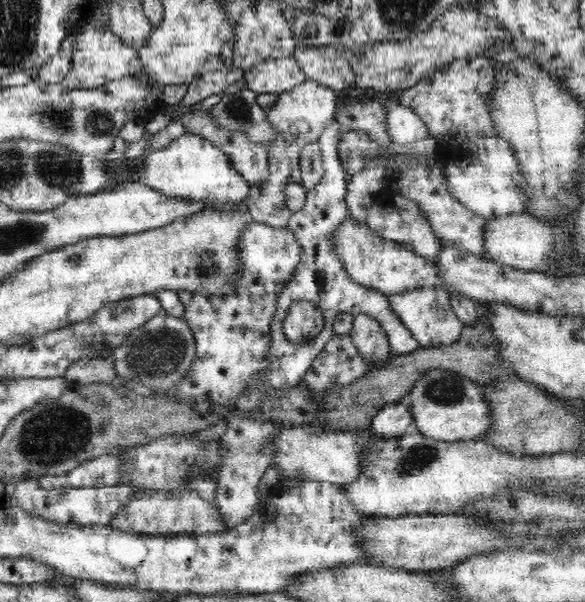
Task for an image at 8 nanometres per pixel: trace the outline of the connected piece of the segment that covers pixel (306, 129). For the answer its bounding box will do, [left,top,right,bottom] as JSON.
[245,81,338,228]

